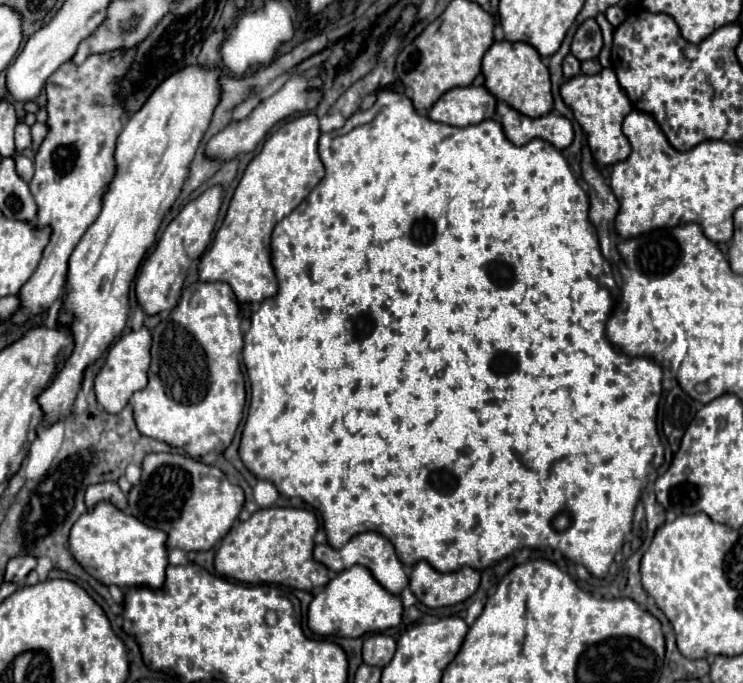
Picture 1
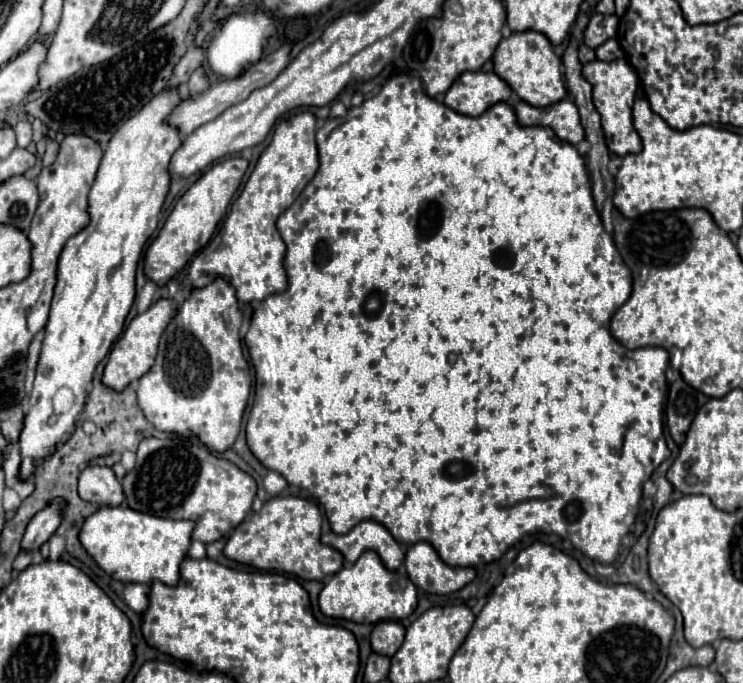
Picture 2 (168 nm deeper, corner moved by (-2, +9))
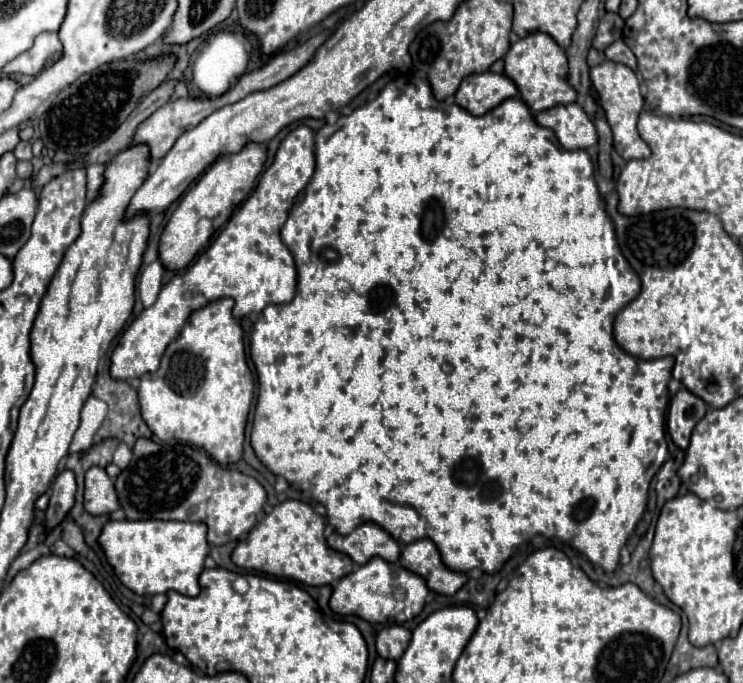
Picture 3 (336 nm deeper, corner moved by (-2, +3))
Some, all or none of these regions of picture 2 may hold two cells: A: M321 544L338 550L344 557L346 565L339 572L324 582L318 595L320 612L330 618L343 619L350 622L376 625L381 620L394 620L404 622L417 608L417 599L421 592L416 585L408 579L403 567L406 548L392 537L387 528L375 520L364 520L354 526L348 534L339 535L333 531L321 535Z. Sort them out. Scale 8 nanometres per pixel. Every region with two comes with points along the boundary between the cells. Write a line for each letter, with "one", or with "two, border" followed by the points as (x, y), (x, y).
A: two, border (346, 564), (353, 562), (364, 551), (372, 549), (389, 569), (397, 570), (402, 567)

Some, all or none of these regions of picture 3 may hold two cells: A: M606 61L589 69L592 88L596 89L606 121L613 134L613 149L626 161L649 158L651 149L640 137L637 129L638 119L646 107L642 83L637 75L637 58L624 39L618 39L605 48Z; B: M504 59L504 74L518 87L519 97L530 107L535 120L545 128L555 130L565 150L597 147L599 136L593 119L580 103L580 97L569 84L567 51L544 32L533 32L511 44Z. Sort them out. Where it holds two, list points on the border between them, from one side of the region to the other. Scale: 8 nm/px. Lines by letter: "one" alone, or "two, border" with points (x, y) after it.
A: two, border (606, 59), (625, 63), (636, 71)
B: two, border (579, 100), (570, 103), (559, 103), (534, 114)

